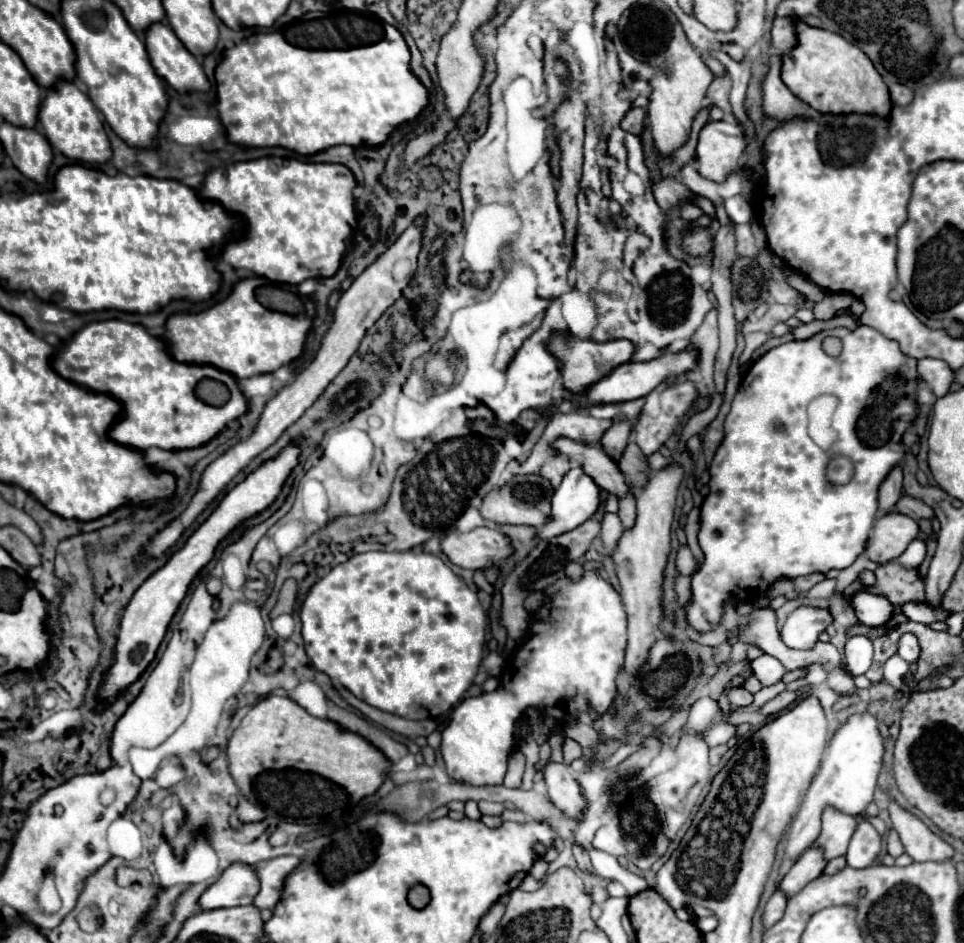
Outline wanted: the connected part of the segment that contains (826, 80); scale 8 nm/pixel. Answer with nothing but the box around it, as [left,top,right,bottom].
[783,22,893,118]

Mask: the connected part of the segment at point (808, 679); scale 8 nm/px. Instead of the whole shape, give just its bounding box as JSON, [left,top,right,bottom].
[787,664,825,690]

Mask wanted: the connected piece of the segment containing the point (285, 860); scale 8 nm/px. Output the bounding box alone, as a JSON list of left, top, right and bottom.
[253,856,303,908]

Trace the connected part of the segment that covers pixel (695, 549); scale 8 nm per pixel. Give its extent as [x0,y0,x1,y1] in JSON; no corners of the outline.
[685,508,703,564]

